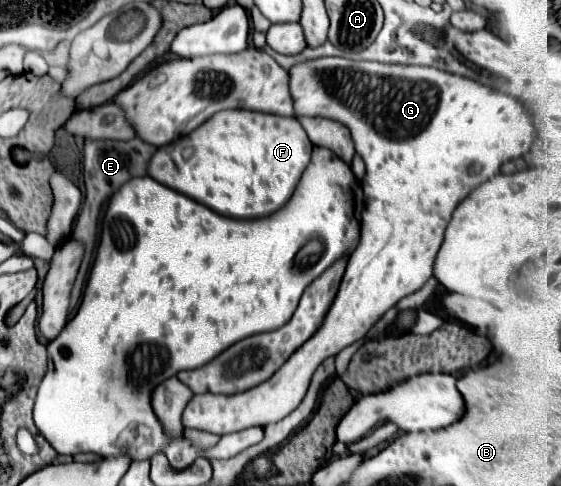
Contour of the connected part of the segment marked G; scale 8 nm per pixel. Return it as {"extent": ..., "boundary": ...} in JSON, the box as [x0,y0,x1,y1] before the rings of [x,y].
{"extent":[183,58,535,436],"boundary":[[[319,58],[319,60],[309,60],[309,62],[303,62],[303,64],[297,64],[291,68],[291,96],[293,96],[293,104],[295,104],[295,116],[321,116],[321,118],[329,118],[329,120],[335,120],[335,122],[341,122],[343,126],[349,128],[351,132],[351,140],[355,144],[355,152],[363,158],[365,162],[365,168],[367,168],[367,174],[363,178],[363,192],[365,192],[365,210],[363,210],[363,218],[361,218],[361,242],[359,246],[353,250],[353,254],[349,256],[349,262],[347,262],[347,268],[345,268],[345,274],[343,274],[343,280],[341,280],[341,286],[339,286],[339,292],[335,296],[335,302],[323,322],[323,326],[317,330],[317,334],[313,338],[309,338],[267,382],[247,390],[247,392],[241,392],[241,394],[233,394],[233,396],[221,396],[221,394],[199,394],[199,396],[193,396],[183,412],[183,426],[189,426],[189,428],[197,428],[197,430],[207,430],[211,434],[217,434],[217,436],[223,436],[223,434],[231,434],[231,432],[239,432],[239,430],[245,430],[245,428],[251,428],[251,426],[261,426],[265,428],[267,424],[273,424],[273,422],[279,422],[283,420],[285,416],[289,416],[303,400],[307,388],[309,388],[309,380],[313,376],[313,372],[317,370],[317,366],[329,358],[329,356],[335,356],[337,352],[341,352],[345,346],[351,346],[353,342],[361,340],[369,330],[371,326],[391,308],[395,306],[403,296],[409,296],[413,294],[415,290],[419,290],[429,278],[431,278],[431,264],[433,264],[433,258],[435,258],[435,252],[439,250],[439,244],[443,242],[443,232],[447,228],[447,222],[451,218],[451,212],[457,208],[459,200],[463,200],[477,184],[483,184],[485,180],[493,178],[499,174],[499,168],[503,162],[507,160],[513,160],[513,158],[519,158],[521,154],[525,154],[533,140],[535,140],[535,126],[533,126],[533,120],[531,116],[527,114],[525,106],[515,100],[513,96],[509,94],[501,94],[489,86],[483,86],[475,80],[469,80],[465,76],[457,76],[457,74],[451,74],[451,72],[443,72],[439,68],[433,68],[433,66],[411,66],[411,64],[381,64],[381,62],[355,62],[355,60],[347,60],[347,58]]]}

